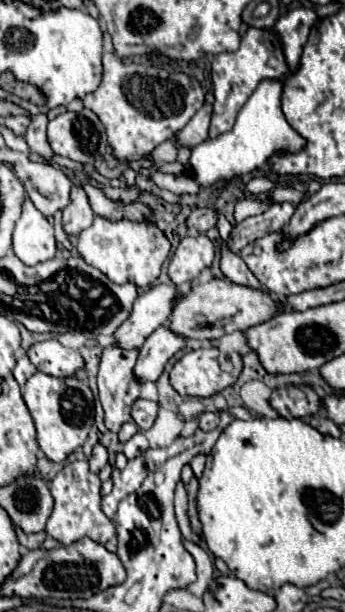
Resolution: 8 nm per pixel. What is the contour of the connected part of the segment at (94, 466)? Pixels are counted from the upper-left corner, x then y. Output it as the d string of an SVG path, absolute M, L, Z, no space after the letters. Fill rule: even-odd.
M98 442L98 444L94 446L92 456L90 456L90 460L88 460L88 462L90 462L90 470L98 474L98 472L108 464L108 450Z

